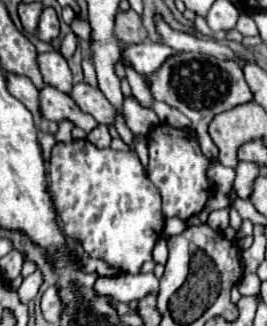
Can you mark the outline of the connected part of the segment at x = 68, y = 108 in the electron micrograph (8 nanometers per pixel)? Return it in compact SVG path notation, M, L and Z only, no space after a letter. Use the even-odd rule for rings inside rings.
M44 87L40 91L40 107L42 107L42 115L44 119L50 121L70 121L76 127L84 129L86 133L90 133L92 129L98 127L98 122L92 115L86 115L84 111L78 109L78 105L74 103L74 99L70 99L70 95L60 93L54 87Z

